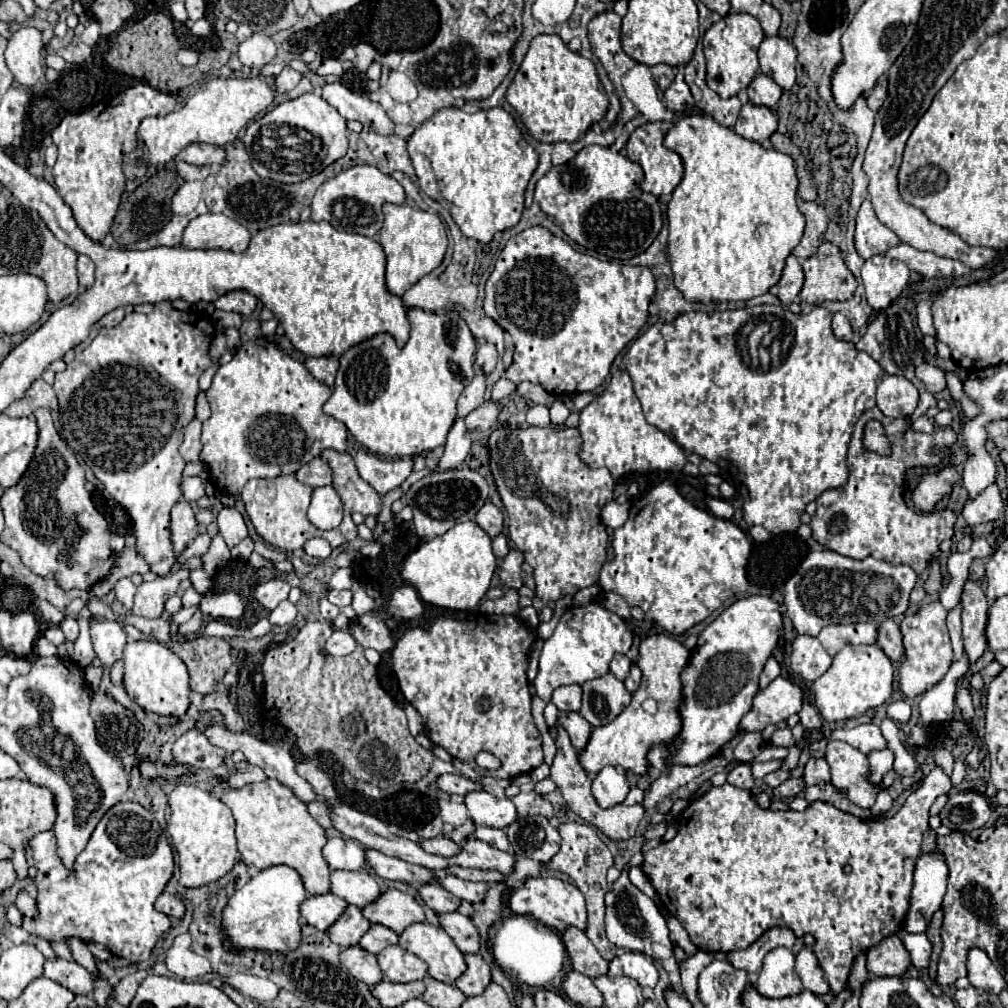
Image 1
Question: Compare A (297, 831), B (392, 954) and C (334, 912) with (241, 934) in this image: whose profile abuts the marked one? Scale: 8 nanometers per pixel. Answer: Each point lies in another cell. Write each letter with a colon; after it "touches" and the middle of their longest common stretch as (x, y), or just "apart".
A: touches (290, 867)
B: apart
C: touches (300, 910)

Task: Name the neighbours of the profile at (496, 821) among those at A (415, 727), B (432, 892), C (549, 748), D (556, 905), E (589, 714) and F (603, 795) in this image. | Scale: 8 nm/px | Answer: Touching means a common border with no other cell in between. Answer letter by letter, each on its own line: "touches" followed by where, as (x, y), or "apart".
A: apart
B: apart
C: apart
D: apart
E: apart
F: apart

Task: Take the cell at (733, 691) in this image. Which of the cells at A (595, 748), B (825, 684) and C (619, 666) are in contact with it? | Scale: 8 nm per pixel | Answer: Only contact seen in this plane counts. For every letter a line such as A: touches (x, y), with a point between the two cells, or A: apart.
A: touches (682, 697)
B: apart
C: apart

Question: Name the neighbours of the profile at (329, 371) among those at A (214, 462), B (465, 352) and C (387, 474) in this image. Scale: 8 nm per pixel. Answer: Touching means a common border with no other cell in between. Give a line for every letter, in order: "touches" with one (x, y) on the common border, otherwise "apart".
A: touches (315, 377)
B: touches (336, 372)
C: apart

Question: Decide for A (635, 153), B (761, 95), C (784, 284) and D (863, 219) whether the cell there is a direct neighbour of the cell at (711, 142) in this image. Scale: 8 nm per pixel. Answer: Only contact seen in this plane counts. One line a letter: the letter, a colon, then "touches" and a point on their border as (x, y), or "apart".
A: touches (678, 155)
B: apart
C: touches (782, 271)
D: apart

